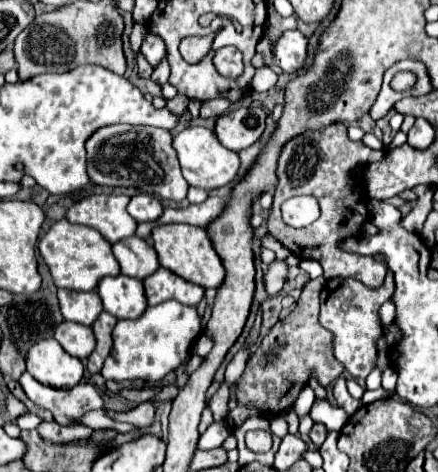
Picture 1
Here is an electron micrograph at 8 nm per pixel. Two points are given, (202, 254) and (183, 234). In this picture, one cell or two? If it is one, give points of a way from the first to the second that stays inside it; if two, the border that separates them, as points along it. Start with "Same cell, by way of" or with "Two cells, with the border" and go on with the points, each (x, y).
Same cell, by way of (187, 246)

